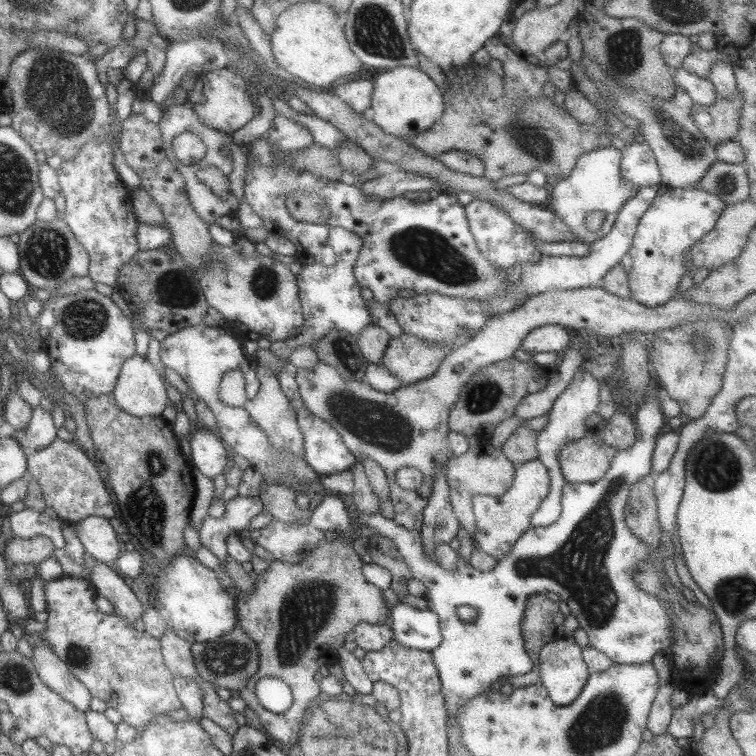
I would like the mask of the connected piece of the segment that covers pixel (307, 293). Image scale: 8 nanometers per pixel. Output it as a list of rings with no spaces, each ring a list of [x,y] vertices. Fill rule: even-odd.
[[[331,227],[328,234],[329,246],[337,261],[331,267],[311,261],[309,265],[303,266],[296,275],[305,326],[303,326],[303,331],[299,331],[295,337],[271,342],[268,349],[279,358],[288,360],[289,353],[299,345],[311,345],[315,348],[317,340],[333,329],[343,330],[350,335],[357,336],[365,326],[372,324],[369,313],[367,313],[366,300],[359,295],[360,286],[354,276],[354,265],[357,254],[361,250],[361,237],[341,227]]]

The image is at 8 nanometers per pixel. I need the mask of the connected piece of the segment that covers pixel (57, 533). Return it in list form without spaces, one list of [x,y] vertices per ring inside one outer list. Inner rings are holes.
[[[25,507],[9,516],[9,528],[12,536],[31,538],[37,534],[47,536],[56,549],[66,546],[59,518],[49,518],[47,514],[38,513]]]

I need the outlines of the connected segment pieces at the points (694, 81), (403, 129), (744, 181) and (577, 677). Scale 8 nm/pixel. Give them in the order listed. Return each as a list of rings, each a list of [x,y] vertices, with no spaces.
[[[681,67],[670,69],[670,71],[673,84],[685,91],[689,98],[698,105],[707,106],[713,104],[713,101],[718,98],[714,86],[708,78],[699,78]]]
[[[397,66],[372,72],[373,88],[370,100],[370,108],[374,114],[371,121],[390,135],[407,142],[410,137],[425,132],[435,125],[444,109],[442,90],[437,88],[434,82],[419,68],[409,66]]]
[[[716,161],[697,181],[694,189],[705,190],[717,196],[726,206],[748,199],[749,180],[745,164],[727,164]]]
[[[571,636],[545,644],[536,663],[539,683],[558,707],[577,698],[590,674],[582,660],[582,649]]]

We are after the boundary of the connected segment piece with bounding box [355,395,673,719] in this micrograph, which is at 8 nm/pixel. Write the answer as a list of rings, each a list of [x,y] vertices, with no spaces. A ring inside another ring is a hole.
[[[649,395],[639,402],[633,412],[633,422],[637,428],[637,441],[627,449],[618,449],[611,457],[609,468],[605,474],[592,483],[565,482],[561,488],[561,515],[549,526],[530,526],[517,538],[511,552],[496,561],[489,572],[479,572],[470,563],[459,556],[455,561],[455,569],[443,568],[435,559],[423,553],[420,542],[420,531],[405,529],[393,519],[384,518],[379,512],[367,514],[357,512],[355,526],[365,532],[373,532],[387,536],[397,546],[405,564],[409,566],[412,578],[417,578],[425,586],[427,609],[431,609],[438,617],[440,625],[440,644],[431,652],[432,662],[438,673],[440,690],[445,699],[445,713],[449,719],[455,719],[459,707],[489,690],[489,685],[501,676],[521,675],[532,670],[532,661],[524,650],[524,641],[520,634],[520,623],[524,616],[527,598],[539,592],[552,591],[569,607],[569,613],[577,619],[579,627],[588,637],[588,646],[603,652],[611,663],[639,664],[658,663],[659,658],[671,647],[672,624],[670,624],[670,604],[657,595],[651,595],[637,587],[633,581],[633,572],[637,566],[647,564],[657,570],[659,580],[668,580],[663,571],[660,554],[629,531],[624,523],[624,508],[629,496],[631,485],[651,472],[651,455],[654,449],[655,436],[663,426],[663,414],[658,406],[659,399]],[[457,606],[471,606],[477,612],[476,620],[471,624],[459,621],[455,615]]]

